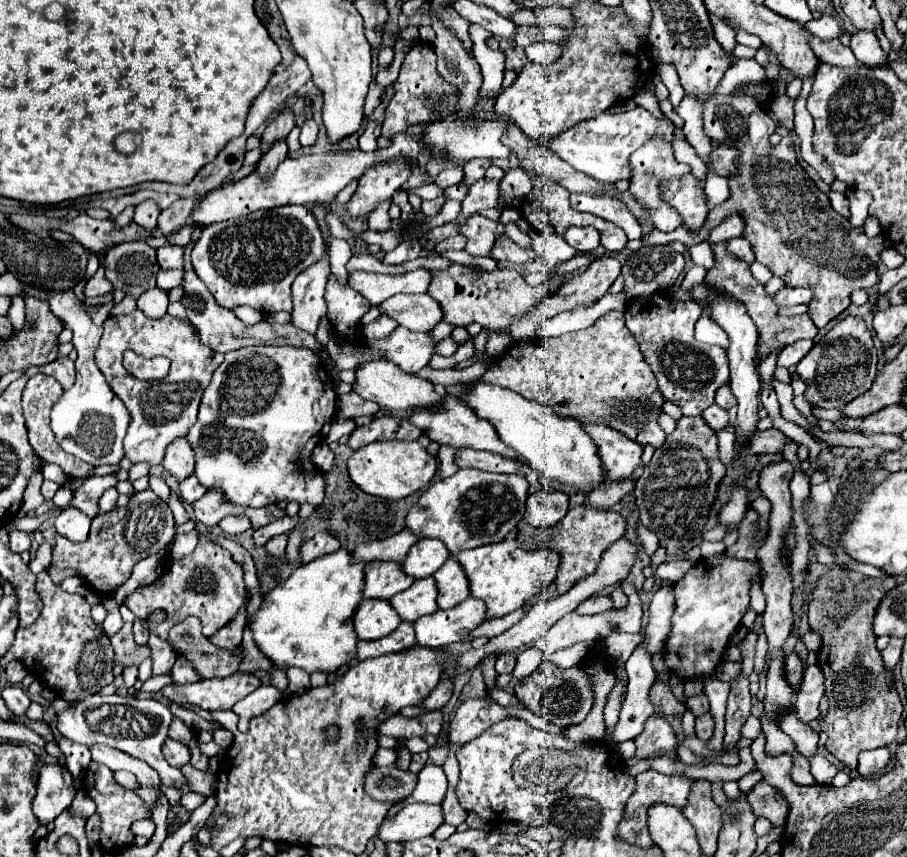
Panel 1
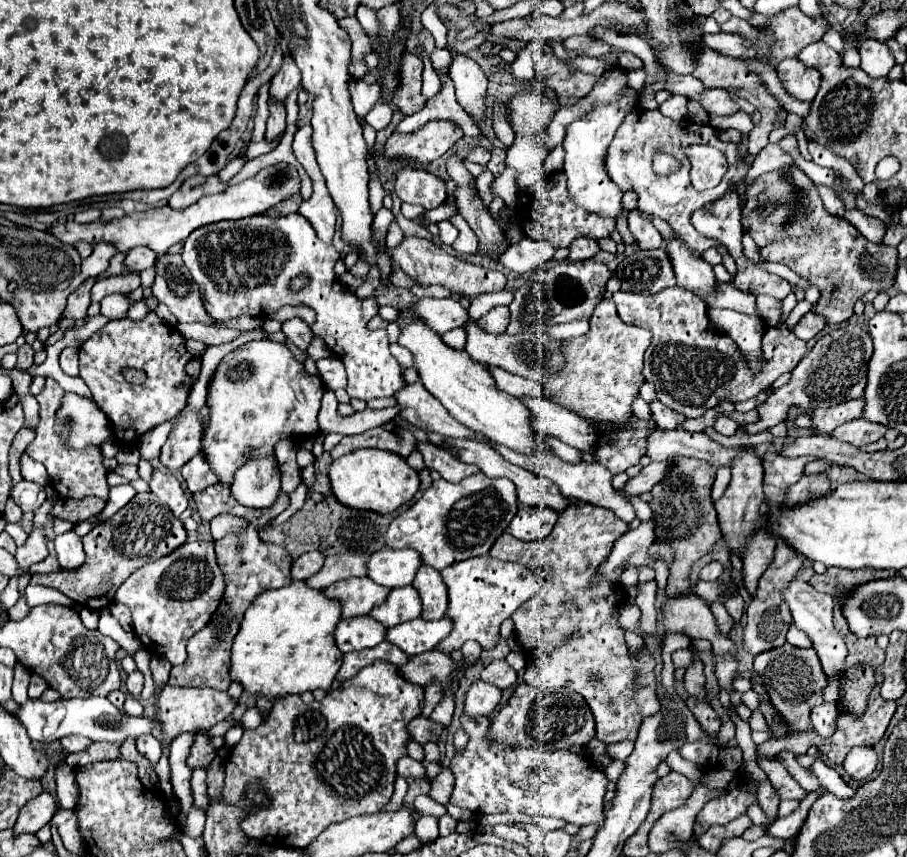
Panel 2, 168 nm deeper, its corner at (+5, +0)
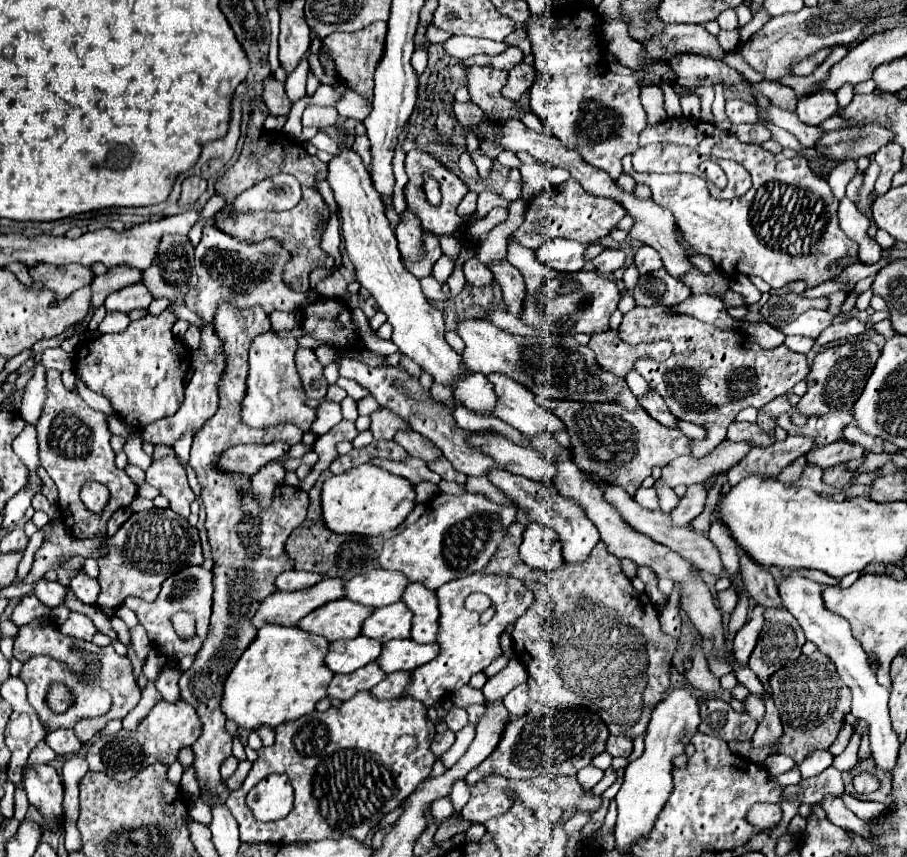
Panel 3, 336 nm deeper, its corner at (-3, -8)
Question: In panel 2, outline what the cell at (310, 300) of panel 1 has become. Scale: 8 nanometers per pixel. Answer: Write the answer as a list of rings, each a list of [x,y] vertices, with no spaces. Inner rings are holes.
[[[292,318],[288,322],[284,322],[282,326],[282,332],[300,348],[300,350],[306,350],[310,346],[310,340],[312,340],[312,332],[310,332],[310,326],[300,320],[300,318]]]

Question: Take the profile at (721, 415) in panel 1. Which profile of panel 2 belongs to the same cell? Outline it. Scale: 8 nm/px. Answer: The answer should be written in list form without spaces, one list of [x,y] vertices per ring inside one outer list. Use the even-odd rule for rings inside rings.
[[[720,416],[720,418],[716,420],[714,428],[716,428],[716,430],[718,430],[720,434],[724,434],[724,436],[732,436],[732,434],[736,432],[736,422],[734,422],[732,418],[726,418],[726,416]]]

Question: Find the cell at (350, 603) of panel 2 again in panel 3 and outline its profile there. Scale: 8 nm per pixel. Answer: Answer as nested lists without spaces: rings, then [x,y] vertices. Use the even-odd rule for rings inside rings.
[[[340,598],[304,616],[298,622],[298,626],[306,628],[308,632],[318,632],[320,636],[326,636],[328,642],[346,640],[362,632],[362,624],[372,612],[374,608],[370,606],[358,604],[348,598]]]

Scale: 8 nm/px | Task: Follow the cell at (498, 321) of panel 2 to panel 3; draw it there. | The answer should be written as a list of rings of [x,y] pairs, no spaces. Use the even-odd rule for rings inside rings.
[[[554,238],[544,242],[536,250],[536,258],[540,264],[558,270],[558,272],[578,272],[584,266],[584,250],[586,246],[574,242],[574,240],[564,240],[564,238]]]

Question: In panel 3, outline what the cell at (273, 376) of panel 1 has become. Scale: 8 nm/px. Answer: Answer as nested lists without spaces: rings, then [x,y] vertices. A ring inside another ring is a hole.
[[[266,332],[266,334],[258,334],[256,340],[250,346],[250,356],[248,356],[248,378],[246,378],[246,394],[240,402],[240,420],[246,426],[252,428],[274,428],[278,424],[296,424],[300,430],[304,432],[312,432],[312,422],[316,420],[316,408],[310,408],[306,404],[306,392],[302,386],[302,380],[296,372],[296,364],[294,364],[294,352],[298,348],[296,338],[278,338],[274,332]]]

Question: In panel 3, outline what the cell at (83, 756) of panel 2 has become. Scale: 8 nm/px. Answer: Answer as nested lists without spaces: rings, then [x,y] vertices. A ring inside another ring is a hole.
[[[160,700],[150,714],[140,722],[138,730],[120,730],[118,736],[98,736],[86,752],[86,760],[90,764],[90,770],[94,772],[104,772],[114,780],[130,780],[134,778],[140,770],[144,770],[150,764],[174,764],[178,760],[178,752],[186,746],[192,746],[198,736],[202,734],[202,720],[198,718],[198,712],[194,706],[186,704],[184,700],[178,702],[168,702]]]

